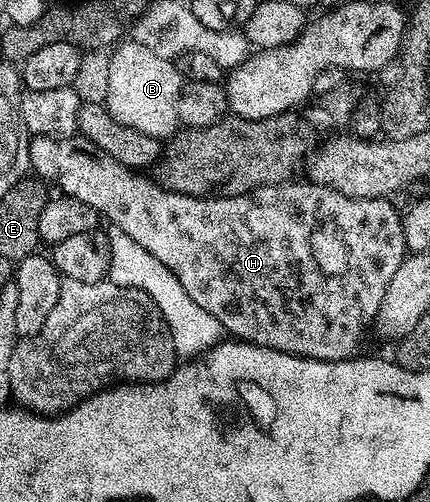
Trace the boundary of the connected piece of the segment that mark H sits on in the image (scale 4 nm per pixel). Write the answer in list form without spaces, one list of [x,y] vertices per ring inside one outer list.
[[[79,135],[66,137],[38,137],[33,136],[27,142],[28,163],[31,172],[37,178],[43,179],[49,186],[57,185],[59,192],[65,197],[73,197],[90,208],[99,211],[105,218],[108,217],[116,224],[115,228],[121,233],[130,235],[134,243],[140,247],[146,247],[158,263],[162,263],[178,279],[178,283],[186,291],[190,301],[196,303],[202,310],[214,315],[218,319],[225,334],[231,335],[237,341],[243,341],[249,345],[261,345],[267,349],[277,349],[283,353],[294,353],[297,357],[312,357],[316,361],[346,361],[357,352],[356,344],[364,333],[364,328],[373,324],[378,307],[382,303],[382,295],[386,295],[386,287],[390,287],[390,281],[394,279],[394,271],[402,267],[406,256],[404,244],[404,223],[401,214],[396,214],[396,209],[391,200],[383,197],[371,197],[363,201],[357,197],[347,197],[341,193],[335,193],[325,185],[313,185],[303,183],[285,183],[283,185],[266,185],[263,189],[255,190],[251,195],[243,197],[187,197],[181,193],[171,193],[155,180],[147,181],[144,175],[118,163],[118,159],[110,159],[94,143],[84,140]]]

